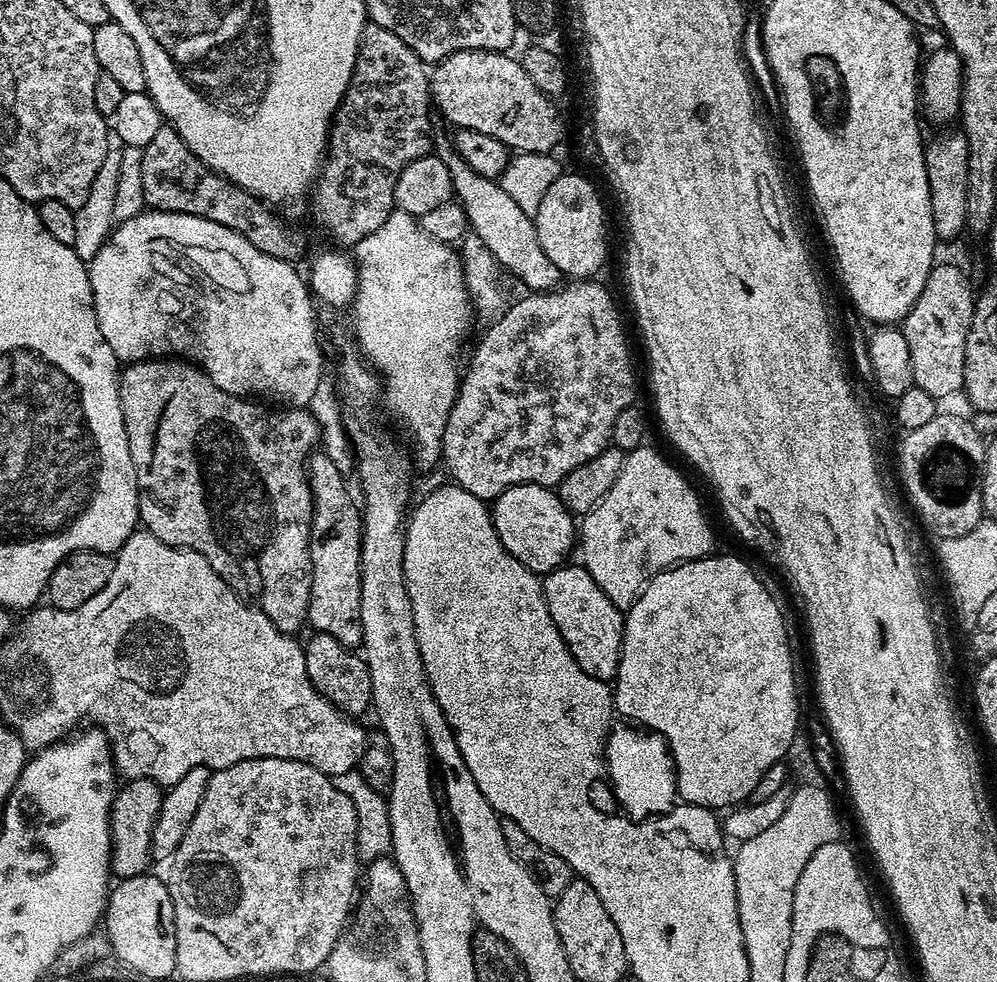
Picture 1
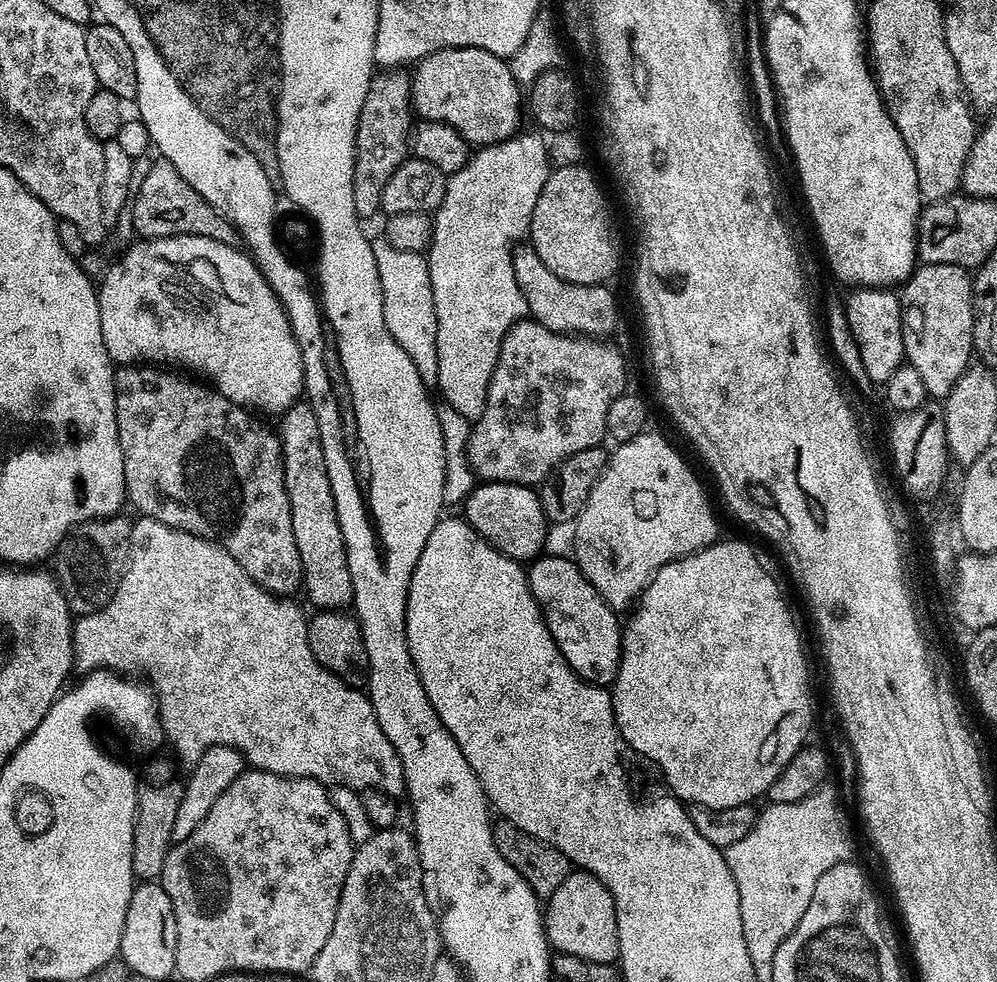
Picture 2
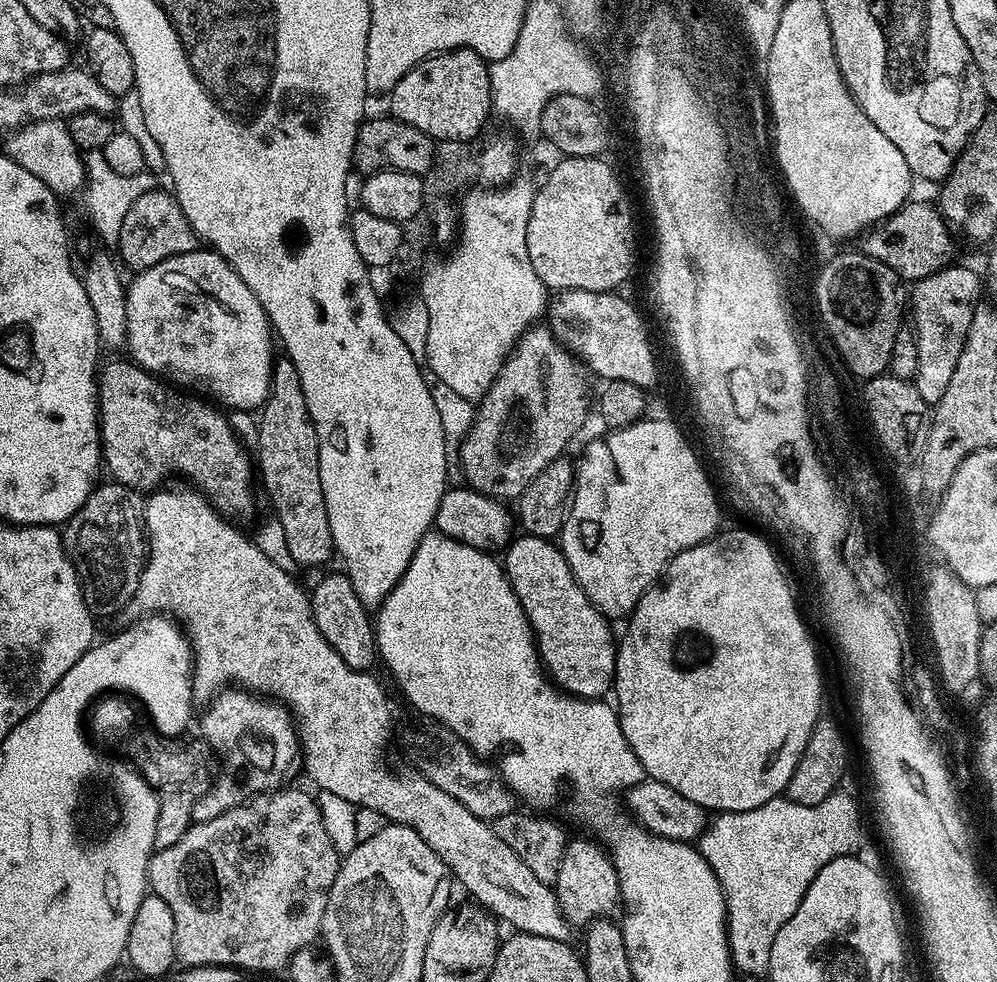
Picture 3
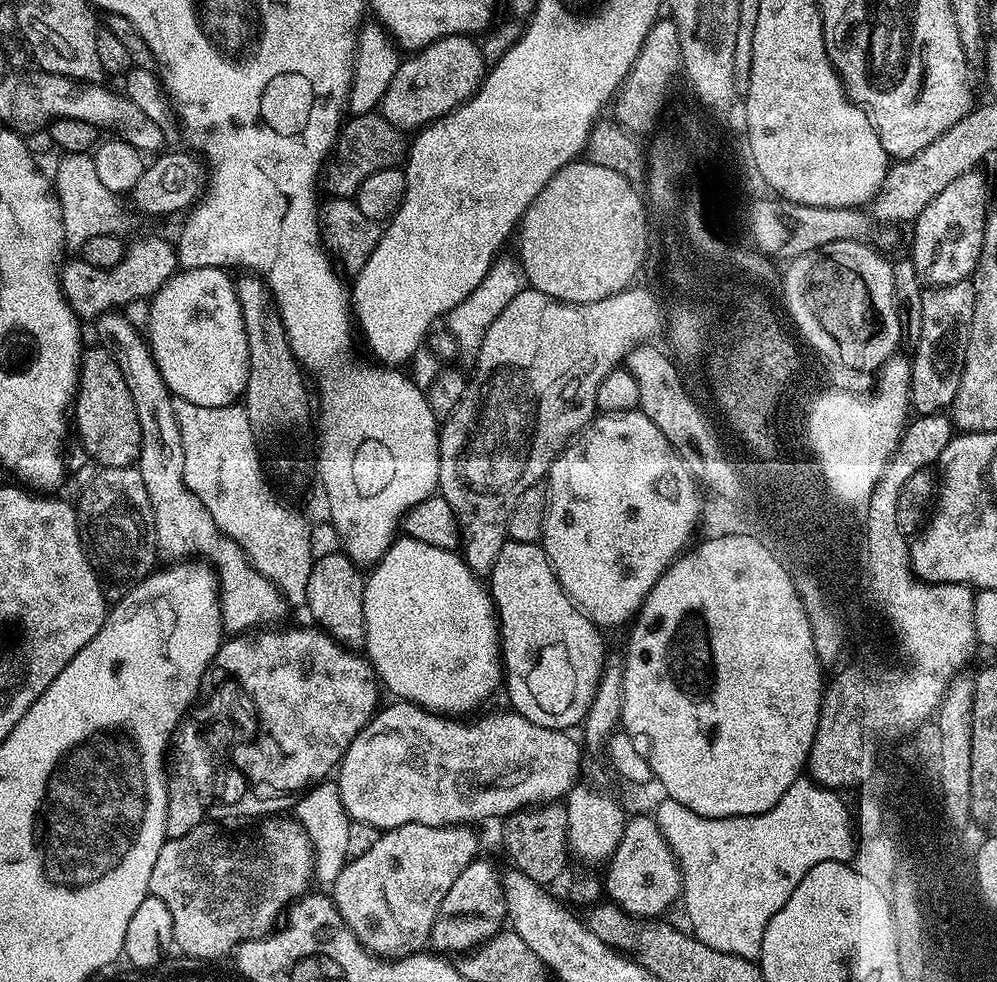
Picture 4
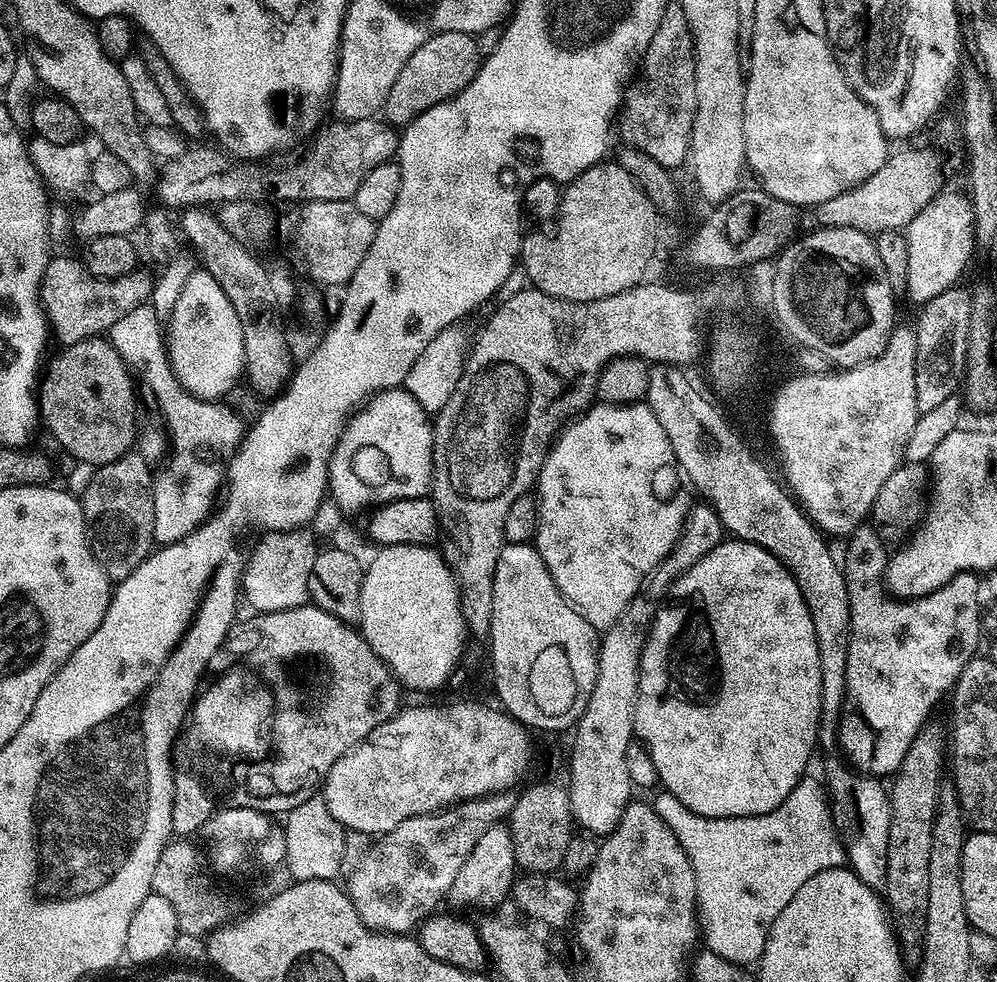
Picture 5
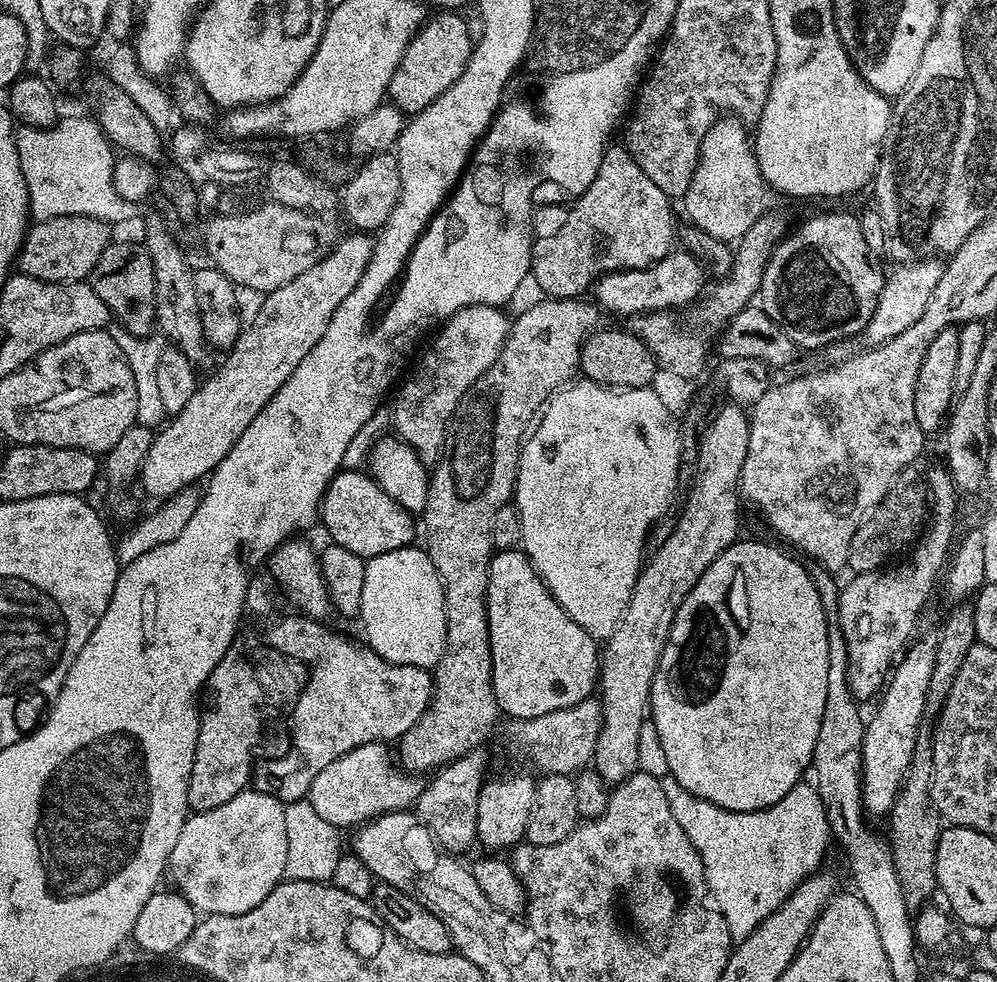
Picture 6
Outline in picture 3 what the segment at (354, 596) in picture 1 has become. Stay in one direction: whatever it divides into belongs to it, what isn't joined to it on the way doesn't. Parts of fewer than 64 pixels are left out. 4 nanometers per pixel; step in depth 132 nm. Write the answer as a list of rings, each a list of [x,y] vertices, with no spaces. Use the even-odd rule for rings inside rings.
[[[281,358],[272,365],[272,385],[258,416],[254,444],[260,447],[258,480],[264,483],[264,492],[276,511],[273,512],[274,519],[286,534],[290,558],[294,558],[301,569],[316,568],[333,559],[330,518],[326,518],[326,498],[322,494],[318,466],[316,423],[306,410],[306,398],[302,394],[298,370],[294,370],[292,360]]]

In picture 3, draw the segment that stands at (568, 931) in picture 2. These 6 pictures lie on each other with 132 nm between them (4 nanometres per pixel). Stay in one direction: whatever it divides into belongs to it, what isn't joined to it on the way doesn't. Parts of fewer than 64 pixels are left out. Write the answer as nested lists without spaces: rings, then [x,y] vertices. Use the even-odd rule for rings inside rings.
[[[592,838],[587,839],[569,839],[554,885],[562,914],[572,926],[586,926],[595,920],[611,917],[612,911],[615,908],[617,911],[621,903],[620,879],[616,873],[616,866],[612,863],[612,857],[608,855],[603,844]]]

